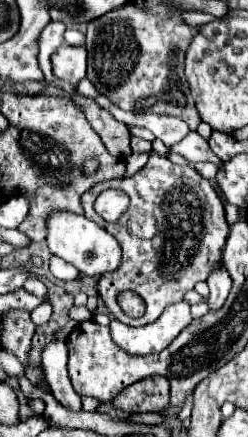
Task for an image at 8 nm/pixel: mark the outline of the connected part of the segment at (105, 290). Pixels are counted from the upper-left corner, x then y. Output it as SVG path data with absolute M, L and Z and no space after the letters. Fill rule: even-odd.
M151 152L149 162L135 176L95 184L81 196L81 202L85 208L85 216L113 234L123 250L123 262L119 270L103 274L99 278L97 292L107 308L113 312L113 316L125 324L143 326L155 322L169 304L183 300L185 292L193 290L197 282L205 280L215 264L221 260L221 248L227 240L223 202L213 184L201 178L191 166L177 166L171 160ZM105 188L123 190L133 202L119 224L105 222L93 208L95 198ZM169 272L173 274L171 280L167 278ZM123 290L131 290L143 298L145 314L141 318L129 318L117 304L117 296Z

